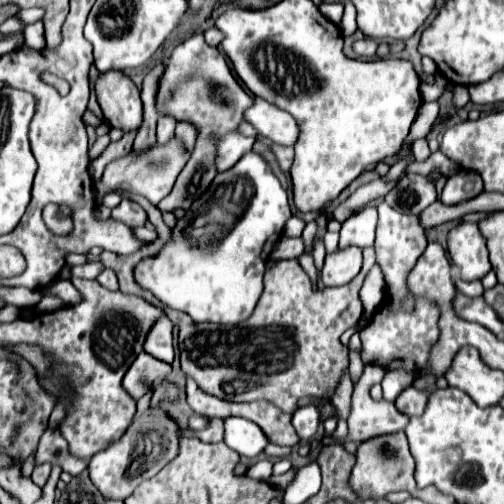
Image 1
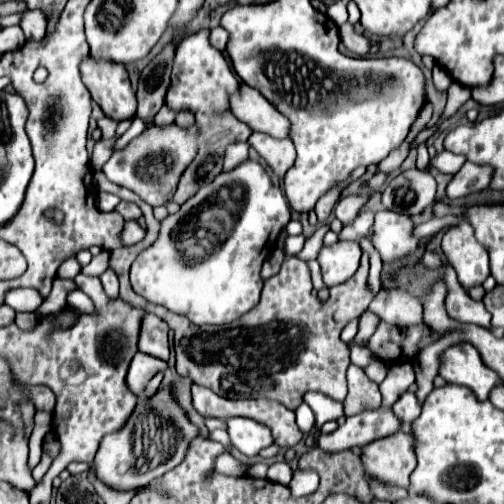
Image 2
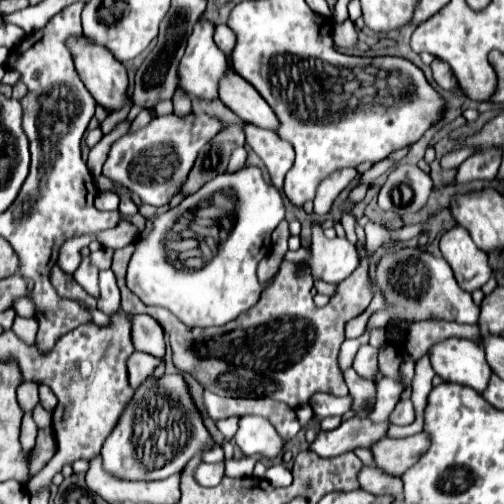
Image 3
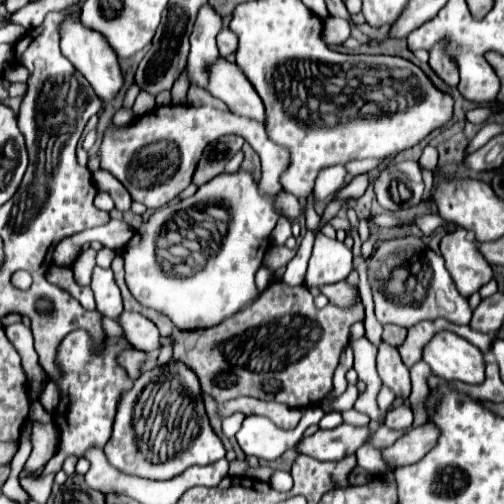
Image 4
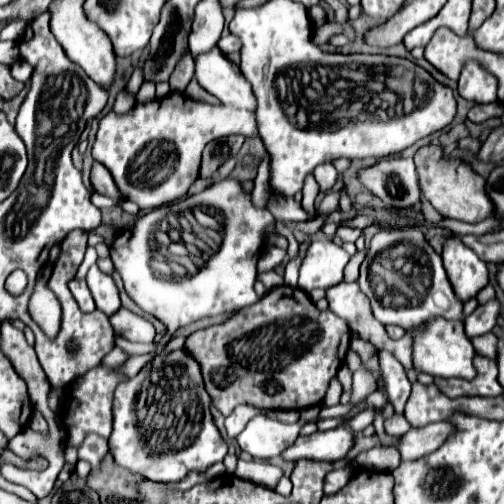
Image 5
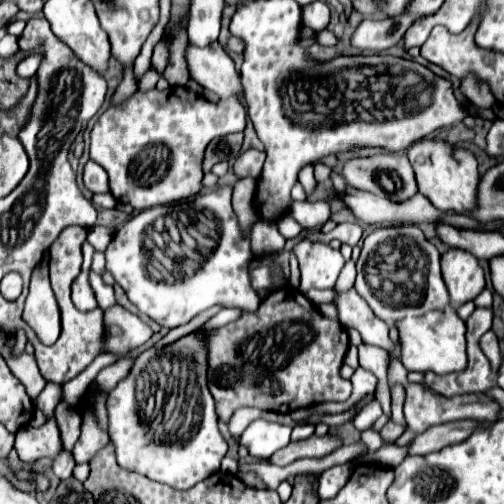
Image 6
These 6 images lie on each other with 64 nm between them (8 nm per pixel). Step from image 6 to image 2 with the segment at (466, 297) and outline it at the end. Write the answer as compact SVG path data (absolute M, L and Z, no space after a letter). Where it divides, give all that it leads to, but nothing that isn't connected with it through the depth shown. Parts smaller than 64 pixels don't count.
M466 222L452 226L442 236L442 252L466 290L482 284L490 276L488 252L482 244L478 244L474 230L468 228Z

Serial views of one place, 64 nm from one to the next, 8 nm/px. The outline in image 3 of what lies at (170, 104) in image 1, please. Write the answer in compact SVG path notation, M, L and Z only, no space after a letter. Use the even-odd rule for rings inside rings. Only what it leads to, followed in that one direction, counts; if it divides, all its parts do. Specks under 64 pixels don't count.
M200 18L194 26L192 36L188 38L188 48L178 68L178 84L190 96L204 100L218 98L218 82L228 68L226 56L214 44L212 36L214 24L206 18ZM236 148L236 150L232 152L230 164L228 164L228 172L240 170L240 168L244 166L244 162L246 162L246 150L244 150L244 148Z

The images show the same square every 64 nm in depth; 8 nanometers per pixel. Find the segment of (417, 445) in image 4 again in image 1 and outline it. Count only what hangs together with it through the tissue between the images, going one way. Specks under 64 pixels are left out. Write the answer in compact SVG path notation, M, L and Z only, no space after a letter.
M404 432L396 434L386 434L378 438L370 438L358 446L356 452L356 466L350 476L352 488L358 492L360 498L370 498L374 496L384 498L388 492L398 492L398 490L416 490L414 484L414 458L408 450L408 440Z

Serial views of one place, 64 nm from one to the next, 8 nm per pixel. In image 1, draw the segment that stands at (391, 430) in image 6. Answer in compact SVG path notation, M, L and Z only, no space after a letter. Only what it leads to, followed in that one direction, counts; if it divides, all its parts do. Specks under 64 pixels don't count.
M408 386L398 398L396 398L396 408L400 408L400 412L404 412L406 416L422 416L424 406L428 402L430 390L418 390L414 386Z

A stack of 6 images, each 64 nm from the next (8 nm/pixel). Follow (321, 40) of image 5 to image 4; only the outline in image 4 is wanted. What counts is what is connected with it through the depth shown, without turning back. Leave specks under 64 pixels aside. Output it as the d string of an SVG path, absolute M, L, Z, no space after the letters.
M326 18L324 20L324 30L322 30L322 40L328 46L338 46L350 36L350 22L342 18Z

